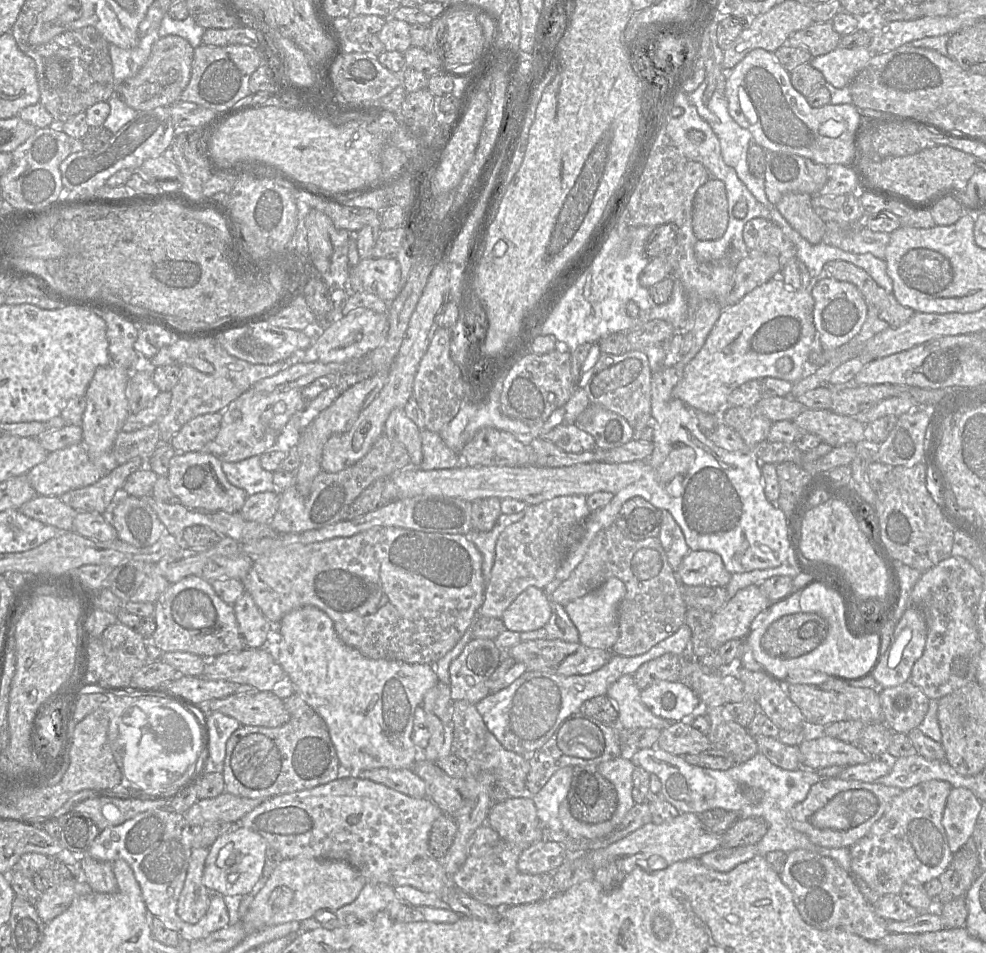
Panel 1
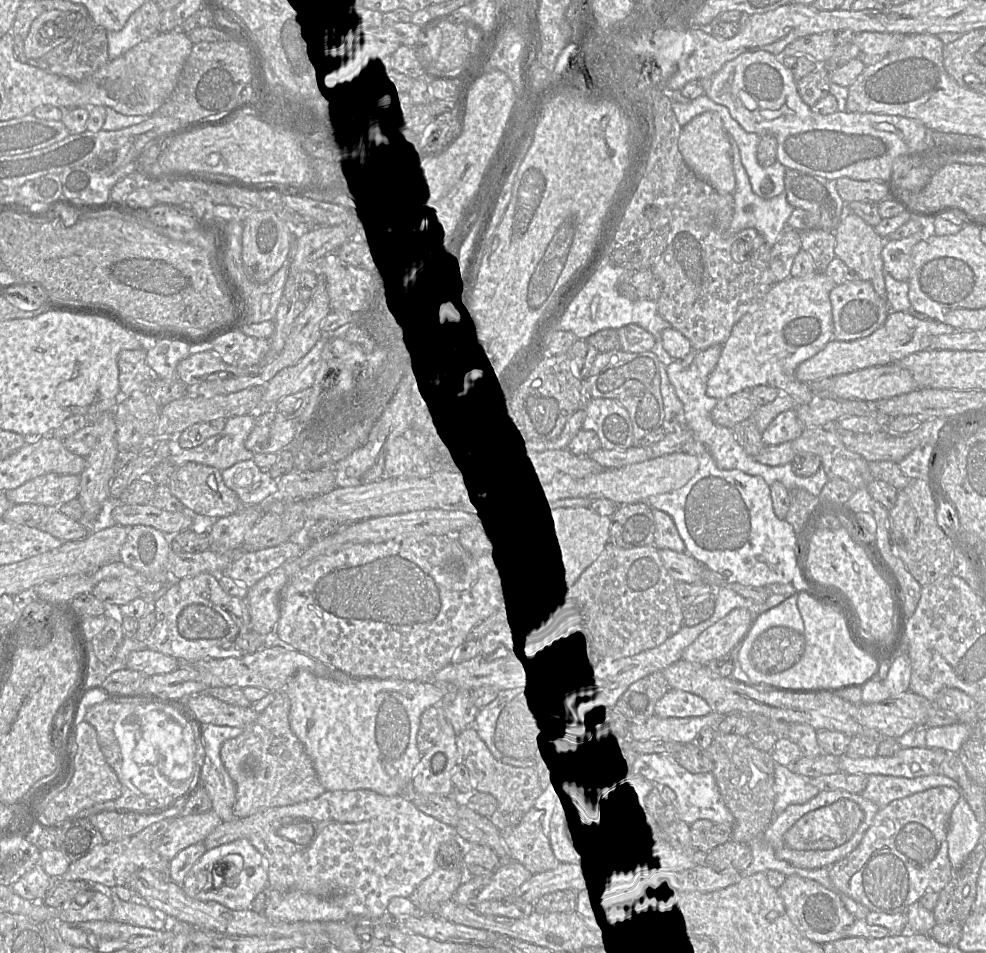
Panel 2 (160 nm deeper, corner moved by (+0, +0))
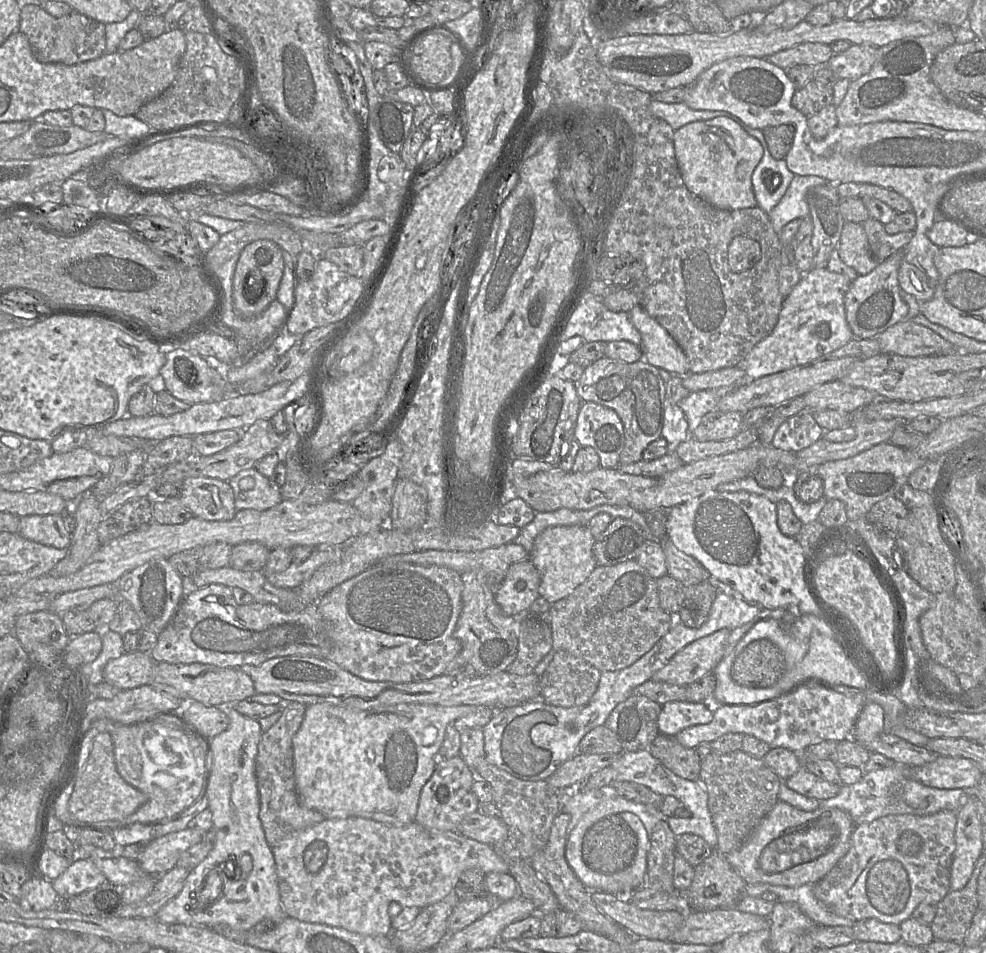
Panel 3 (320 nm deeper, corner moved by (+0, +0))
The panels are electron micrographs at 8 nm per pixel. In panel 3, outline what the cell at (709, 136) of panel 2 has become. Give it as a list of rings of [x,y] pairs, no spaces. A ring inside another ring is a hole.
[[[724,116],[688,123],[674,132],[674,148],[680,174],[690,192],[723,210],[757,206],[751,177],[763,157],[763,148],[739,124]]]

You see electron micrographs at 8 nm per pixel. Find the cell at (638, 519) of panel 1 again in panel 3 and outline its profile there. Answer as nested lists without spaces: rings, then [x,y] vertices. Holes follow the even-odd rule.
[[[614,518],[595,540],[593,553],[600,566],[612,566],[635,559],[646,541],[643,529],[625,518]]]

